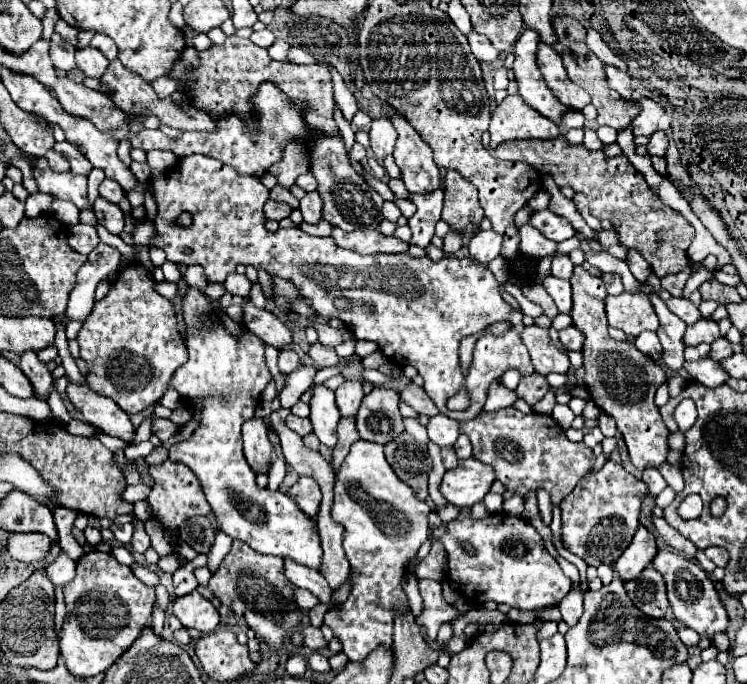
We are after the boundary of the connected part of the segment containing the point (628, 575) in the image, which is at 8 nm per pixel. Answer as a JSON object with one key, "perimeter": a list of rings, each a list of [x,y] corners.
{"perimeter":[[[643,526],[637,530],[637,534],[633,536],[633,542],[629,544],[629,548],[625,550],[625,554],[615,560],[613,570],[615,574],[627,582],[633,580],[635,576],[641,574],[643,568],[647,568],[651,564],[651,560],[657,554],[657,544],[651,532],[647,532]]]}

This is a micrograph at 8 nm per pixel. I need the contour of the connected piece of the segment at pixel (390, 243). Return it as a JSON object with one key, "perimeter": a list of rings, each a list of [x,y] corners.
{"perimeter":[[[341,228],[333,230],[333,240],[337,246],[355,250],[359,254],[397,254],[397,252],[407,252],[409,244],[401,242],[395,236],[385,236],[377,230],[353,230],[353,232],[343,232]]]}

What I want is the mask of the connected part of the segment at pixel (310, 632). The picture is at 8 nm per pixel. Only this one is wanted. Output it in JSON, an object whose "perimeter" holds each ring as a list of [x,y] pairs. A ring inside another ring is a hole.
{"perimeter":[[[305,626],[305,628],[301,628],[301,632],[303,632],[303,646],[307,646],[311,650],[319,650],[319,648],[327,646],[327,642],[325,642],[325,638],[323,638],[319,628]]]}

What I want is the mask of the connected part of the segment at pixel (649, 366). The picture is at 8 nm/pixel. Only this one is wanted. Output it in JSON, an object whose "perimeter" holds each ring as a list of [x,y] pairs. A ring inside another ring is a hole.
{"perimeter":[[[575,266],[575,272],[571,276],[571,286],[573,286],[573,308],[571,308],[571,318],[573,318],[573,326],[585,336],[583,342],[583,368],[585,368],[585,386],[591,394],[591,400],[609,416],[615,418],[617,422],[617,430],[623,434],[623,440],[627,444],[629,450],[629,460],[635,468],[645,470],[649,468],[657,468],[667,460],[667,452],[669,452],[669,444],[667,444],[667,436],[669,430],[661,420],[659,408],[655,406],[653,398],[655,398],[655,390],[665,382],[665,372],[649,358],[645,356],[633,342],[625,340],[625,342],[617,342],[607,334],[607,316],[605,316],[605,284],[599,276],[591,276],[583,266]]]}

